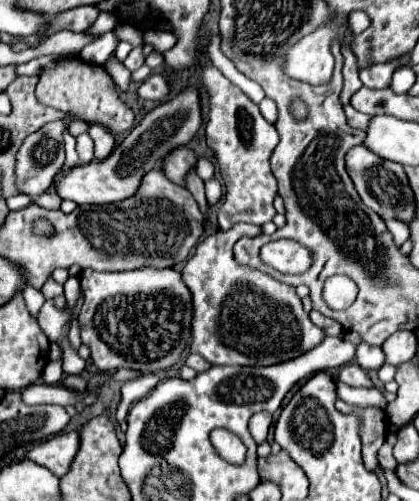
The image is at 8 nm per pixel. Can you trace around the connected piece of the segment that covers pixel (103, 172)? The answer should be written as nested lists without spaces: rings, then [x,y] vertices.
[[[188,87],[172,101],[166,101],[144,115],[144,119],[126,135],[126,139],[114,147],[114,151],[104,161],[92,161],[88,165],[74,167],[66,175],[58,173],[58,195],[62,199],[72,199],[78,205],[92,203],[92,205],[106,205],[124,201],[136,195],[140,189],[140,181],[144,173],[152,171],[172,149],[180,145],[188,145],[188,141],[196,135],[202,125],[200,117],[200,99],[196,89]]]

